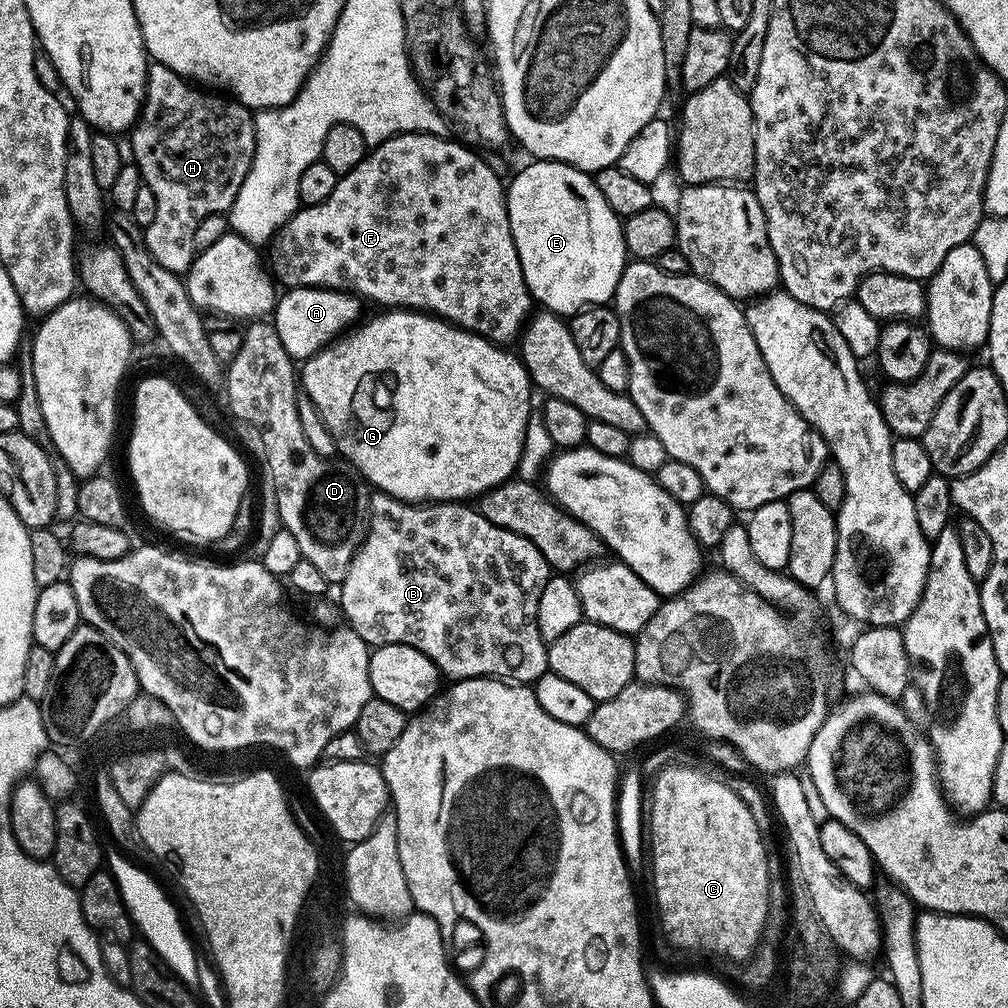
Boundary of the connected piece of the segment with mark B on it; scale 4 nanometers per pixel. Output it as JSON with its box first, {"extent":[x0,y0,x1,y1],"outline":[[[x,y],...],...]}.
{"extent":[346,491,550,682],"outline":[[[373,491],[370,498],[370,519],[368,522],[368,535],[360,545],[359,554],[352,559],[348,567],[346,584],[352,587],[356,597],[352,600],[352,608],[356,616],[346,620],[347,627],[355,628],[356,632],[369,646],[381,644],[405,644],[414,646],[414,650],[422,650],[434,666],[438,666],[441,677],[449,681],[478,680],[481,678],[499,678],[509,682],[535,682],[537,678],[548,671],[548,644],[540,637],[538,630],[538,598],[542,598],[542,586],[546,586],[550,569],[546,558],[526,538],[506,530],[502,526],[494,526],[475,507],[464,502],[441,502],[439,504],[407,504],[405,500],[394,498],[385,492]]]}

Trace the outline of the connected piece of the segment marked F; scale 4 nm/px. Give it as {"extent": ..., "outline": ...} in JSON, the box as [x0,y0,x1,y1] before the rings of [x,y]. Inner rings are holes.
{"extent":[266,132,534,345],"outline":[[[407,132],[390,138],[385,144],[375,145],[364,160],[358,162],[358,166],[354,166],[354,170],[337,179],[334,190],[330,190],[330,198],[301,207],[278,229],[270,241],[270,247],[267,249],[269,252],[266,252],[267,267],[281,285],[284,283],[285,289],[338,288],[341,292],[353,293],[365,301],[373,300],[376,304],[384,304],[380,306],[388,310],[427,312],[456,325],[457,328],[464,328],[467,332],[477,332],[493,344],[511,345],[511,340],[513,343],[519,337],[533,315],[534,301],[526,286],[526,278],[522,274],[522,262],[514,246],[508,221],[505,185],[503,183],[500,185],[495,170],[482,157],[475,156],[472,152],[475,151],[465,146],[459,139],[431,136],[425,132]]]}

